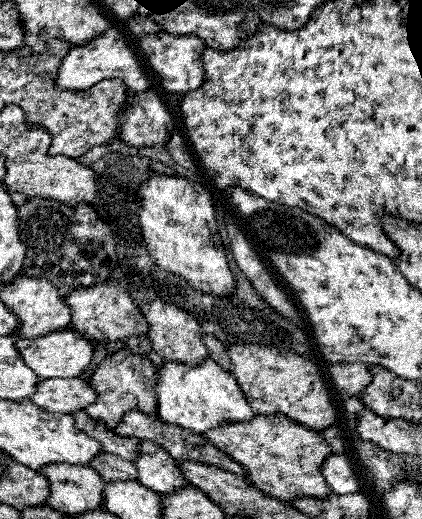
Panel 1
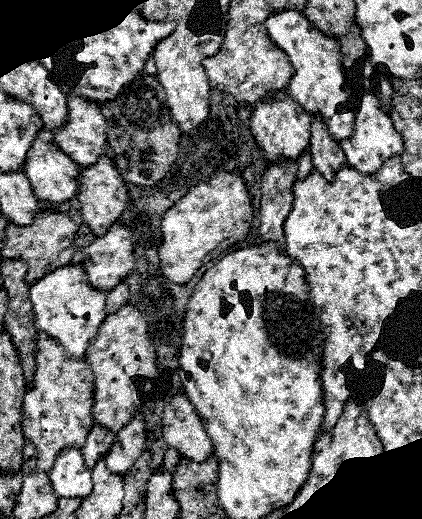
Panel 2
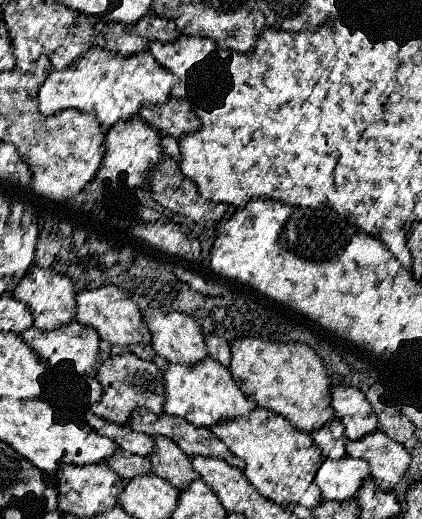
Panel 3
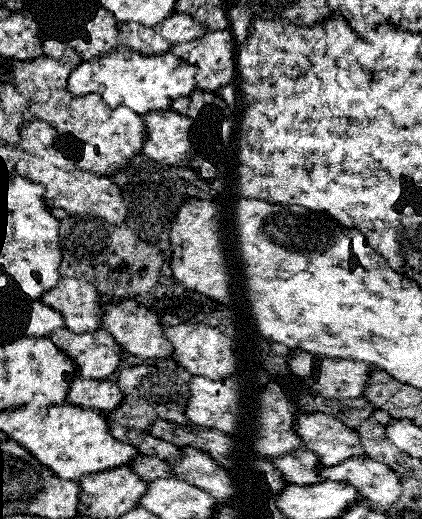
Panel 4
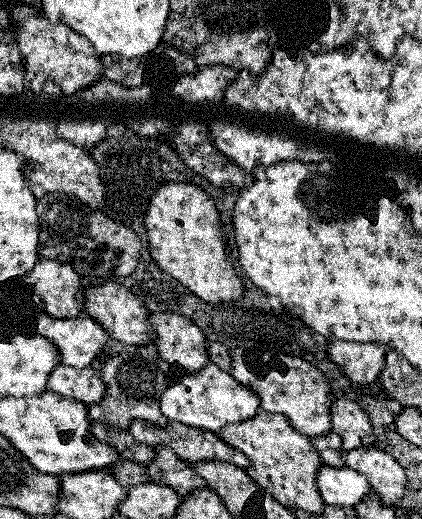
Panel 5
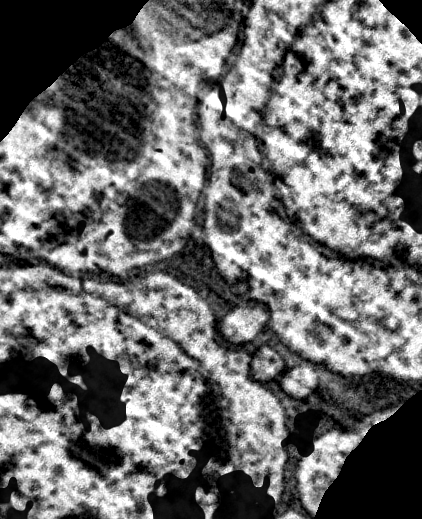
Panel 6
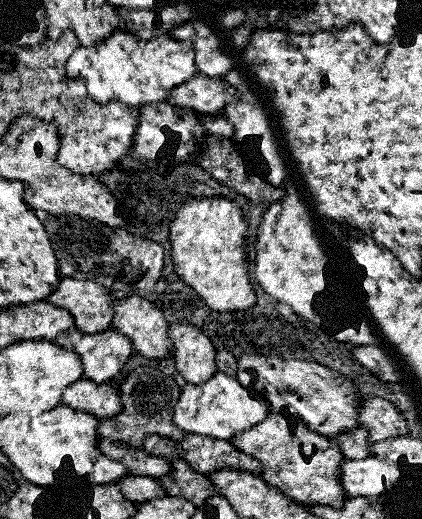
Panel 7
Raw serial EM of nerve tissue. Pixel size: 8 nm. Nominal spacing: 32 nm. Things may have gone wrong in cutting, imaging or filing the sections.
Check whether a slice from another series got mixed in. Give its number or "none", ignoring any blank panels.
6

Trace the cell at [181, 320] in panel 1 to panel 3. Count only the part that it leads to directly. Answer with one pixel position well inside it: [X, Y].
[179, 340]

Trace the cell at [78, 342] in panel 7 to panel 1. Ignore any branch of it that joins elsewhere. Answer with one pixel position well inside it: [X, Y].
[61, 355]

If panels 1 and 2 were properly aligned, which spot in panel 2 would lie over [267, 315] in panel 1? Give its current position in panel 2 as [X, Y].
[175, 314]

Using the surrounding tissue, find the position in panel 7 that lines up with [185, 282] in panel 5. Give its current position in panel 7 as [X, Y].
[198, 291]

